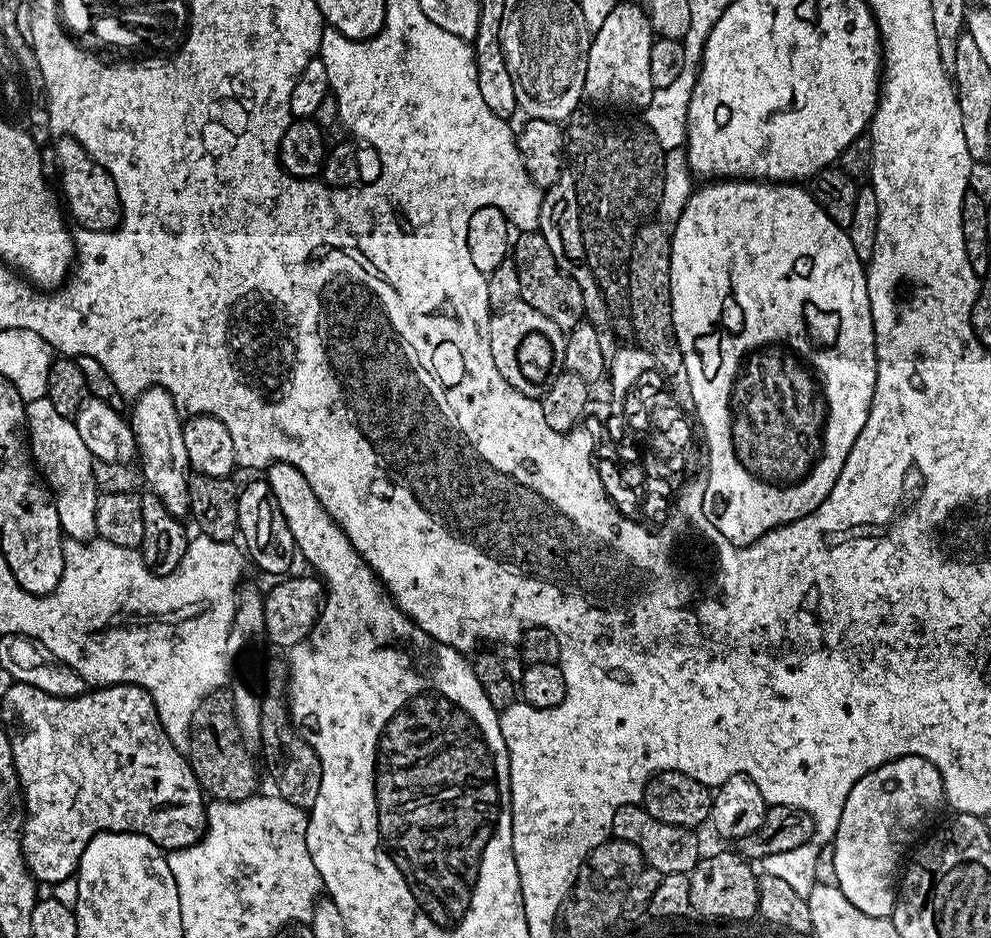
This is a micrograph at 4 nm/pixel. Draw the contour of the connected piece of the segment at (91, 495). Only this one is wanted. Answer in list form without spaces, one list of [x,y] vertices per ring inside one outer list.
[[[47,396],[27,401],[24,419],[32,459],[36,461],[36,467],[56,502],[65,537],[85,542],[93,539],[96,536],[98,495],[92,469],[94,458],[90,450],[86,450],[86,442],[82,442],[82,437],[78,434],[75,419],[58,414],[58,410],[54,410],[54,402],[50,402]]]

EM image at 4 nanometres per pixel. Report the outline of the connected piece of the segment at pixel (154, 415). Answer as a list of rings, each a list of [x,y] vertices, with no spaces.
[[[155,386],[147,388],[141,396],[135,397],[133,404],[136,405],[132,408],[132,416],[130,408],[130,423],[132,433],[136,436],[138,467],[144,473],[147,491],[162,498],[170,515],[177,518],[187,517],[190,506],[190,490],[188,489],[190,469],[181,413],[168,391]]]

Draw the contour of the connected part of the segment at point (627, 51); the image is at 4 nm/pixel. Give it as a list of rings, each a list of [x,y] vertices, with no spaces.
[[[619,2],[602,23],[602,28],[594,32],[592,45],[588,51],[584,95],[596,104],[605,104],[605,109],[636,108],[642,110],[650,102],[653,94],[650,82],[650,52],[654,31],[648,21],[648,13],[636,4]]]

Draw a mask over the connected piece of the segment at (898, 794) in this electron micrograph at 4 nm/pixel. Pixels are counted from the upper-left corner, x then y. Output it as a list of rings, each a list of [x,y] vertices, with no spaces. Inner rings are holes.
[[[898,756],[895,760],[870,770],[858,782],[854,782],[846,798],[846,806],[842,806],[842,822],[838,822],[836,839],[832,841],[830,851],[836,887],[842,890],[842,894],[846,894],[846,898],[850,898],[850,902],[854,902],[854,906],[858,906],[858,910],[862,910],[862,914],[870,914],[874,918],[891,917],[896,905],[898,869],[905,859],[904,847],[912,843],[915,845],[921,839],[920,831],[939,810],[940,804],[942,808],[944,803],[944,783],[940,772],[921,756]]]

